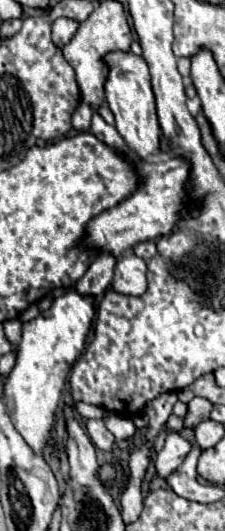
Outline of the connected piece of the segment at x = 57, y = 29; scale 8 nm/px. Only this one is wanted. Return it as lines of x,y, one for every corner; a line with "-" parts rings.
59,17
59,19
53,23
53,27
51,27
51,39
53,39
53,43
55,43
57,47
65,47
65,45
73,39
77,27
79,27
79,23
77,23
75,19

